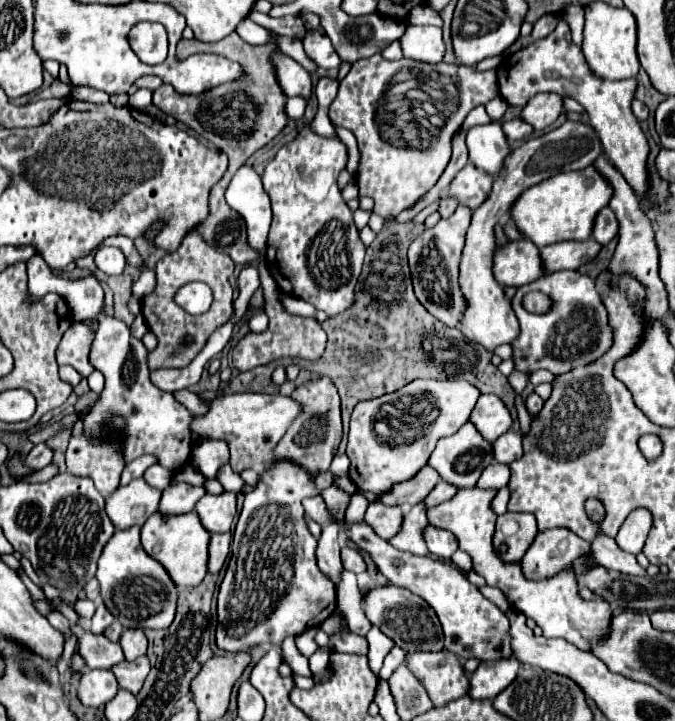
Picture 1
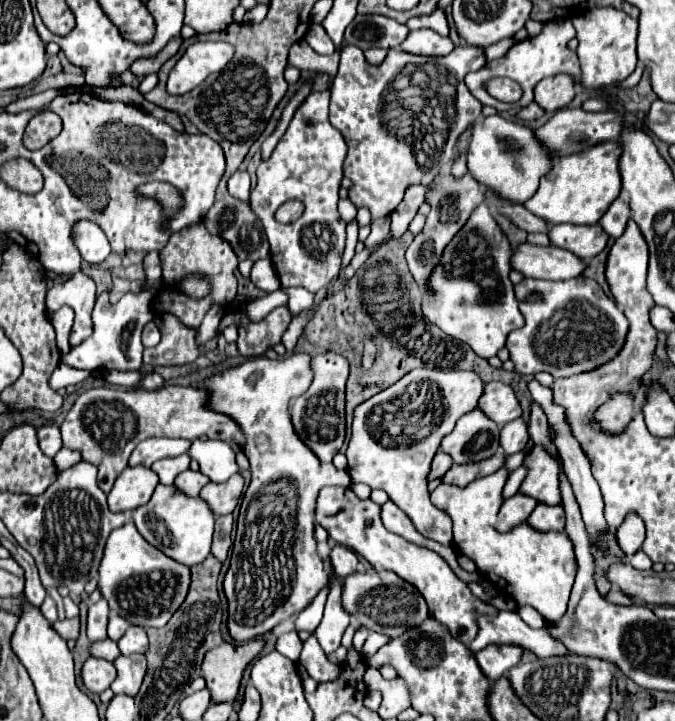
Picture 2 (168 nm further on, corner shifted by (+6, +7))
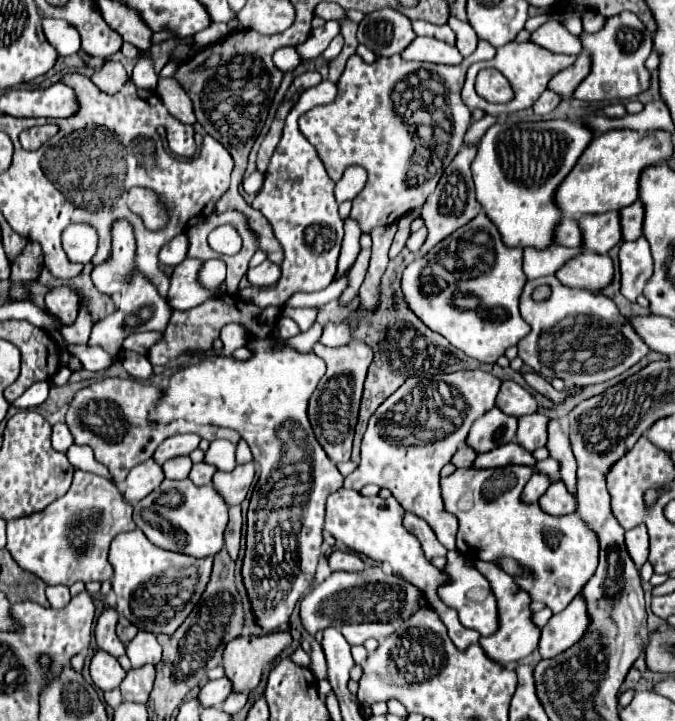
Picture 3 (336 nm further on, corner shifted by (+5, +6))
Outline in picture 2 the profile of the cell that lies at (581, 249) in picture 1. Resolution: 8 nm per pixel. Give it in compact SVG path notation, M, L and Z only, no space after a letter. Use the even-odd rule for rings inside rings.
M572 224L550 226L548 238L552 246L570 250L582 260L594 258L598 252L606 248L606 242L608 242L606 232L598 224L594 226L572 226Z

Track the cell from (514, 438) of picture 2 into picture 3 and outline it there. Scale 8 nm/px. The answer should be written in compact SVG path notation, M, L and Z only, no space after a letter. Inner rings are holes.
M541 413L523 415L519 417L519 429L517 429L517 443L523 445L527 451L535 451L539 447L547 445L547 425L549 417Z

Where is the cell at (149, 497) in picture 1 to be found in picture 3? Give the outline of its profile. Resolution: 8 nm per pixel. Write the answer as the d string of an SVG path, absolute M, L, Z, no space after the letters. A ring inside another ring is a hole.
M149 459L129 471L125 485L123 485L123 495L131 503L141 501L143 497L147 497L147 493L155 491L163 479L165 475L163 475L161 465L157 465L155 459Z

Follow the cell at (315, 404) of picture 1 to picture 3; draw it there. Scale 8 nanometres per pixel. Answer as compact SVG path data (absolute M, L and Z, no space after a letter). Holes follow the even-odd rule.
M353 341L343 349L327 349L325 345L315 343L315 355L319 355L327 363L327 373L319 381L311 401L309 401L309 421L317 435L317 441L323 445L333 463L349 461L353 447L353 433L359 415L359 403L363 395L363 383L367 377L367 369L373 361L373 351L363 341Z

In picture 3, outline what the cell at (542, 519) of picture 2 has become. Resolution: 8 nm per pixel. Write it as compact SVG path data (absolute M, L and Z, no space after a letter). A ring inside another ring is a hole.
M561 479L551 483L547 493L543 493L543 497L539 499L539 505L543 505L543 509L547 509L547 513L555 513L555 515L573 513L575 503L577 503L575 495L567 491L567 487Z

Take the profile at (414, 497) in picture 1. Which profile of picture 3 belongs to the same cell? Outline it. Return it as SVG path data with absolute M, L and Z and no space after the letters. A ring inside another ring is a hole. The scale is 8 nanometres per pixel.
M461 445L459 451L453 457L453 463L455 463L455 467L471 467L473 461L475 461L475 457L477 457L477 453L475 453L473 447Z

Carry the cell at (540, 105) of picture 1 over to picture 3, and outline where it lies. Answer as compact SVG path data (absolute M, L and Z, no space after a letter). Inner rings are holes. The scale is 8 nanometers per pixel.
M581 51L577 55L577 61L569 67L569 69L563 69L561 73L557 73L553 79L551 79L551 89L555 89L563 99L565 97L571 97L573 91L577 89L577 85L589 75L591 71L591 57L587 51Z

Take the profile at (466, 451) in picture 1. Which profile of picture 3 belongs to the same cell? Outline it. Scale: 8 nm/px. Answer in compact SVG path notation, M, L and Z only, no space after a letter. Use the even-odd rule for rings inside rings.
M495 407L489 413L485 413L479 421L475 421L467 437L467 445L475 445L477 453L485 453L513 441L515 433L517 419Z

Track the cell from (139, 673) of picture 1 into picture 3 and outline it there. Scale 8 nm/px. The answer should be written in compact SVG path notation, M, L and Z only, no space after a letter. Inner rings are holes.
M145 665L139 669L127 671L127 677L121 683L123 701L147 703L149 693L153 689L153 681L155 681L155 667L153 665Z

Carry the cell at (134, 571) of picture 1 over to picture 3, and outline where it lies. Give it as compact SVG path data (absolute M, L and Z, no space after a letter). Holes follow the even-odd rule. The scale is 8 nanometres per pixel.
M135 529L115 537L109 551L109 561L115 569L113 591L117 595L117 609L135 627L155 635L173 635L177 627L199 603L213 567L213 557L189 557L185 553L165 551L155 547L143 531Z

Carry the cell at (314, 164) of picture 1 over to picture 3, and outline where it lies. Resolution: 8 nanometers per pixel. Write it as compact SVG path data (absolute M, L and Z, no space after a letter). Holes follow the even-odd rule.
M323 79L319 85L305 89L285 119L283 137L271 157L265 173L265 185L253 199L251 207L259 209L273 225L275 237L285 249L285 261L281 265L281 279L271 287L249 287L239 291L245 301L255 303L262 309L273 305L283 307L297 291L313 293L325 289L335 277L335 265L343 241L343 219L337 213L337 201L333 197L335 183L327 177L315 147L303 137L297 127L297 119L317 105L327 105L335 99L337 85Z

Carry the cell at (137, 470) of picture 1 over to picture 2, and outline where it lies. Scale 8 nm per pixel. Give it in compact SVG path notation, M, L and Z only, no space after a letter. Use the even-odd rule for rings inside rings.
M146 438L132 452L128 466L152 466L160 458L184 454L190 448L190 440L172 440L172 438Z

